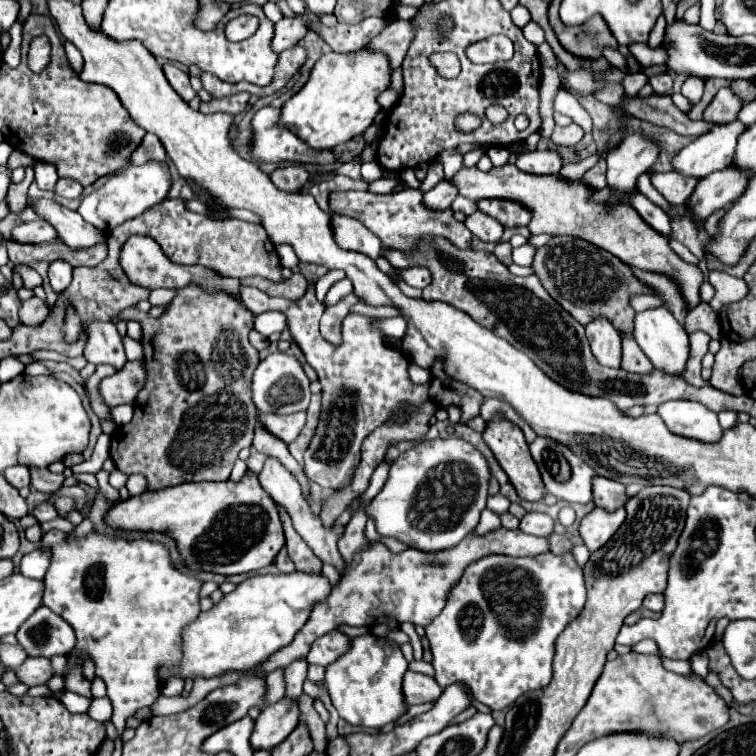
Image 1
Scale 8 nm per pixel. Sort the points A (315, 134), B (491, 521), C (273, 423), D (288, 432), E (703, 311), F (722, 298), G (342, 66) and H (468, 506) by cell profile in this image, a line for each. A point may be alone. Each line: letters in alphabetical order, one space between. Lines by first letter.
A G
B
C D
E
F
H

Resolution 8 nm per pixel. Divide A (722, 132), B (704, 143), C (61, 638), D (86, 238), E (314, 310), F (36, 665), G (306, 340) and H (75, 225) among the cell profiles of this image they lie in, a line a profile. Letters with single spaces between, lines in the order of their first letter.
A B
C
D H
E G
F

